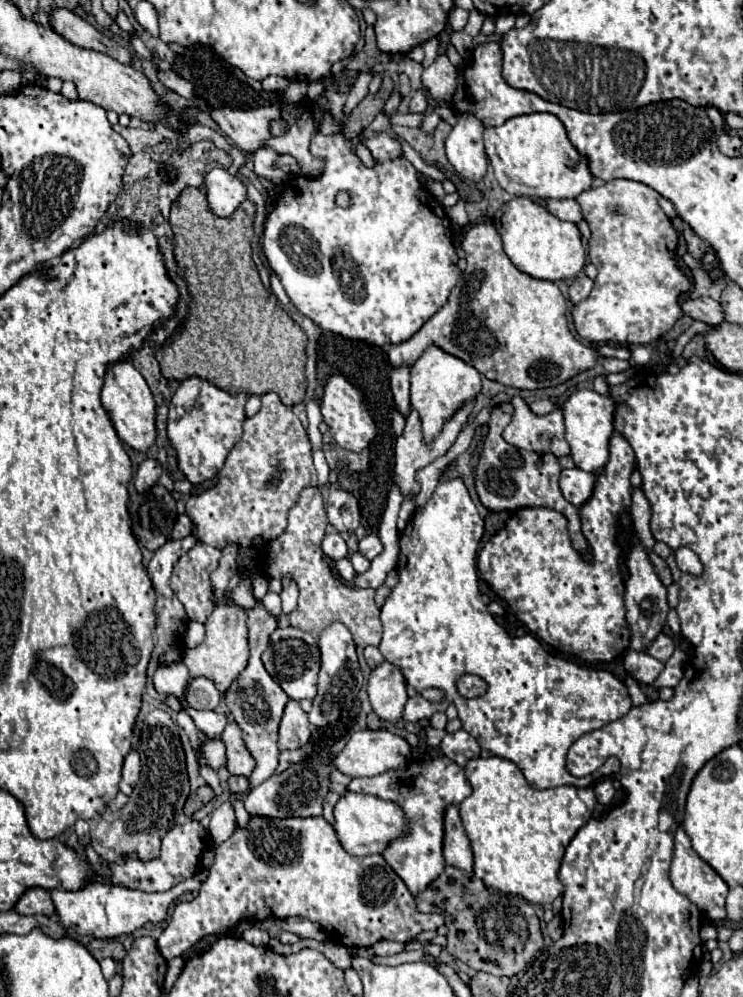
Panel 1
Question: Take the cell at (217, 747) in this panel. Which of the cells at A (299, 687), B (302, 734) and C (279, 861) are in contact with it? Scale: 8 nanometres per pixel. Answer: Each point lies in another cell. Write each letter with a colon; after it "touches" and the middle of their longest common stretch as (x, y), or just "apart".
A: apart
B: apart
C: apart

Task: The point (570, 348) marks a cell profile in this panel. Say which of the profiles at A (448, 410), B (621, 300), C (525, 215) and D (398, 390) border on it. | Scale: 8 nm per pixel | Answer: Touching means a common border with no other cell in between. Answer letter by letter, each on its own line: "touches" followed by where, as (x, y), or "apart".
A: touches (452, 356)
B: touches (611, 343)
C: touches (512, 261)
D: touches (401, 366)

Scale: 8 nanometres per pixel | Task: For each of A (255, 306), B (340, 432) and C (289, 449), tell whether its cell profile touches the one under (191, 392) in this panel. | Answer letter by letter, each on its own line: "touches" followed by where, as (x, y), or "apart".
A: touches (215, 385)
B: apart
C: touches (232, 447)

